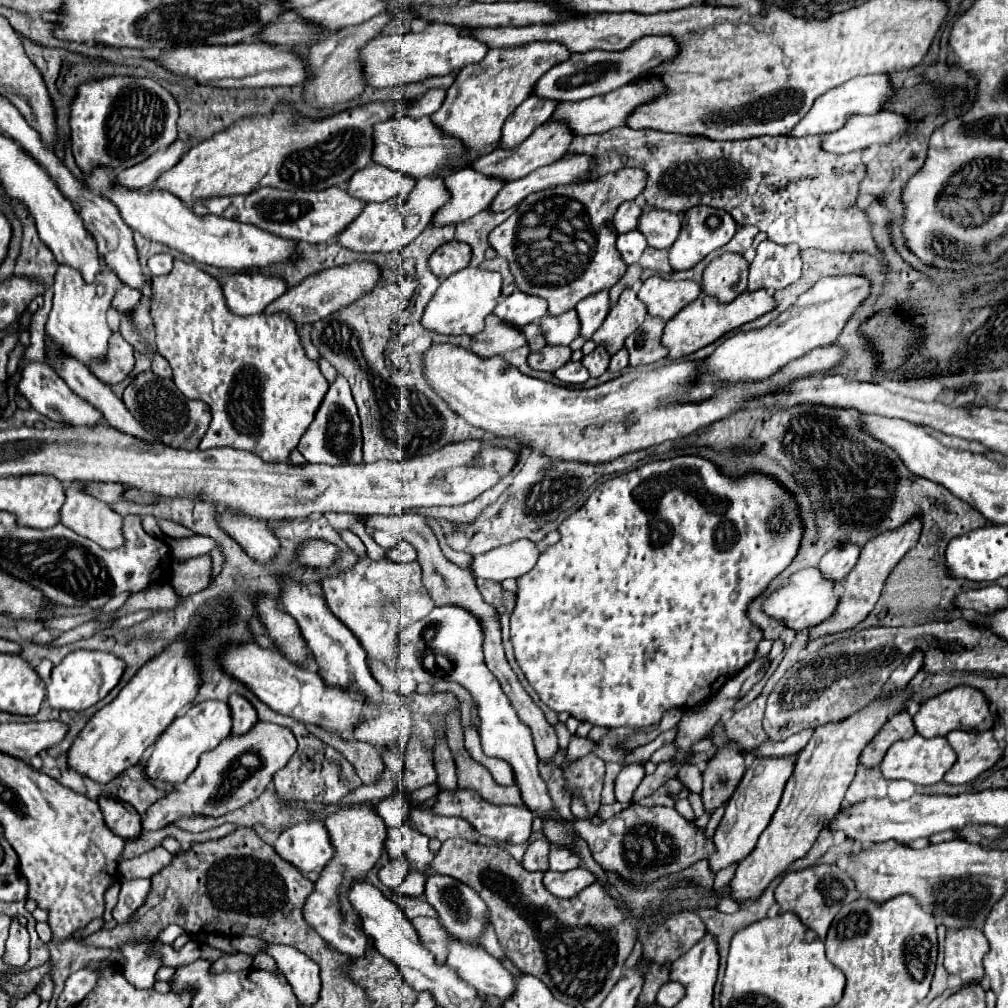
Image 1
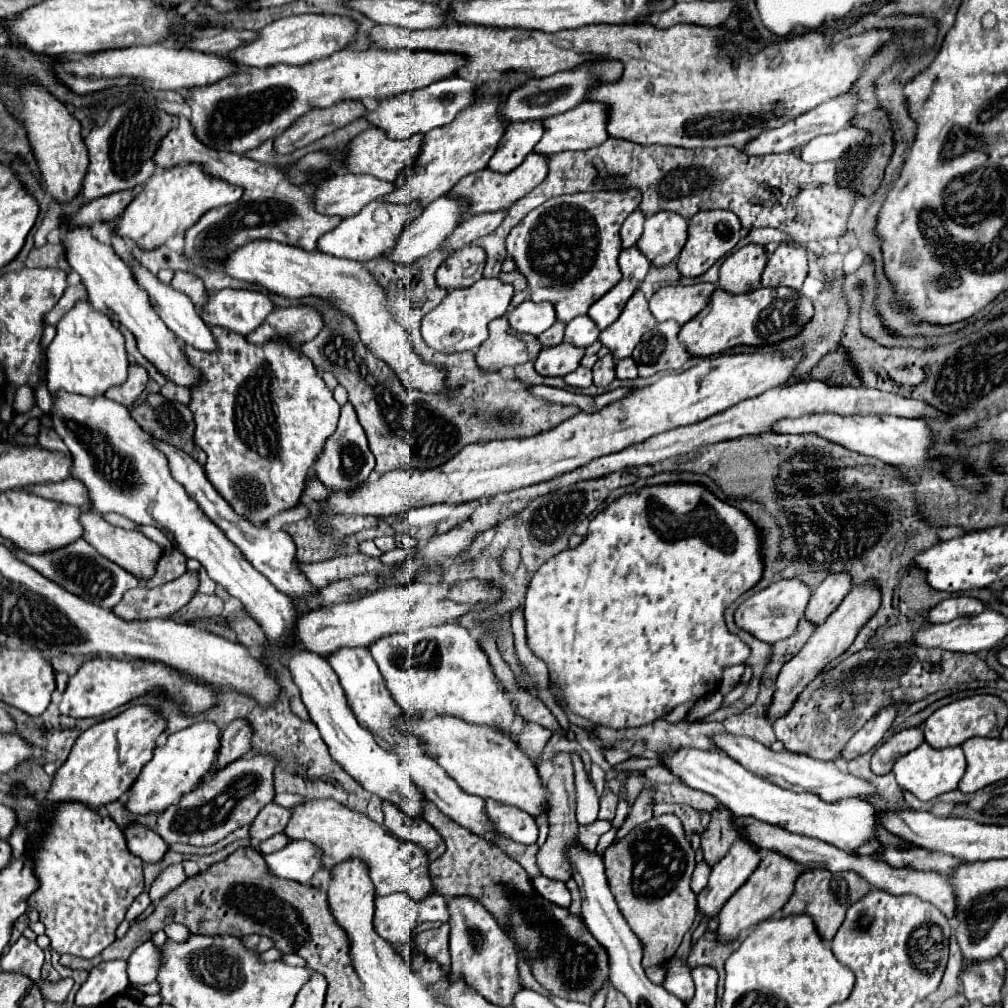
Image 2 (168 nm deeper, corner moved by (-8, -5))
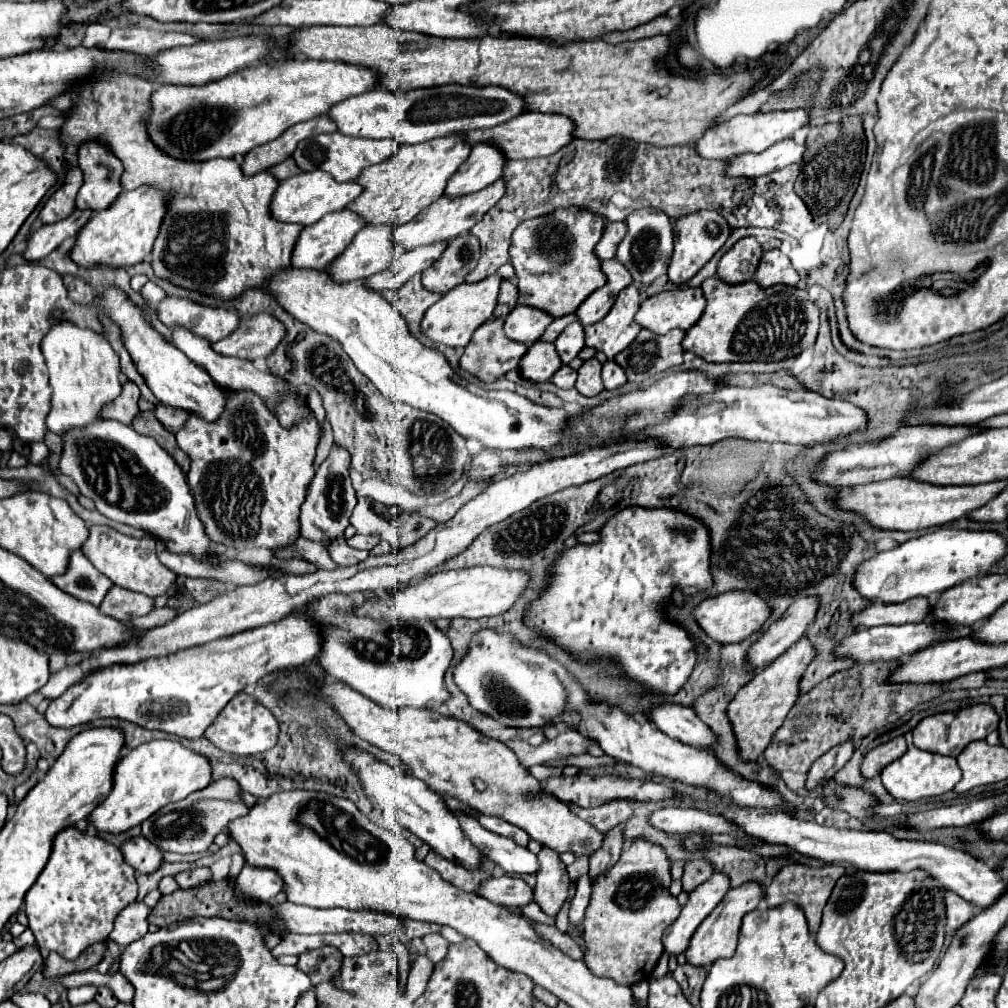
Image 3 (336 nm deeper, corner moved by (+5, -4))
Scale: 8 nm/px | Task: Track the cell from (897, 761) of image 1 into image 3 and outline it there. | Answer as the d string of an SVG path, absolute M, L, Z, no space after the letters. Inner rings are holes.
M912 746L902 758L894 760L882 770L882 784L896 800L920 800L920 798L930 798L930 796L940 796L944 792L950 792L958 784L960 776L962 774L956 764L956 758L926 752Z

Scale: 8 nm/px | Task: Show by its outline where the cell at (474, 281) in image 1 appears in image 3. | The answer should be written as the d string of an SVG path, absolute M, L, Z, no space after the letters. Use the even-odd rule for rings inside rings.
M498 274L488 276L488 278L474 282L474 284L468 284L468 282L458 284L458 288L452 288L450 292L446 292L438 300L438 304L432 304L426 310L426 316L422 318L422 324L420 324L422 334L436 344L444 344L444 346L452 346L452 348L464 348L470 342L474 330L492 318L492 310L496 306L498 290L500 290L500 276Z

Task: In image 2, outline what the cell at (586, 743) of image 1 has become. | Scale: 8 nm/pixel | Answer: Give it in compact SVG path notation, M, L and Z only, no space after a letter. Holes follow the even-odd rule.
M595 821L593 825L587 825L587 827L581 827L581 837L579 837L579 843L585 851L593 853L595 847L597 847L597 841L603 833L607 833L611 829L611 823L609 821Z

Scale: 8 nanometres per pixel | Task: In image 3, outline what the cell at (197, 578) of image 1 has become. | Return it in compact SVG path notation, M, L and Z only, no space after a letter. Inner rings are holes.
M112 586L100 604L100 612L120 622L128 622L128 616L134 616L134 618L144 616L150 610L154 610L154 598L142 596L138 592L132 592L120 586Z

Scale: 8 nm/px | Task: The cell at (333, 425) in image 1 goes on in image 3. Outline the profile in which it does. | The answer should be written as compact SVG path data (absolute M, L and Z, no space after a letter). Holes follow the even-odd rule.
M334 446L330 456L316 470L314 480L310 482L306 500L300 508L300 534L314 542L342 536L350 524L348 518L354 506L356 506L356 490L350 480L350 452L346 452L346 448Z

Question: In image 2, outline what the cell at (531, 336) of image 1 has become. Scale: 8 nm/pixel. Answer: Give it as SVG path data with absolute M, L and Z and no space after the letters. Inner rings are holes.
M555 323L551 329L547 329L547 333L543 333L541 337L539 337L539 341L541 341L541 345L543 347L551 347L551 345L559 345L561 341L563 341L563 331L565 331L565 323Z

